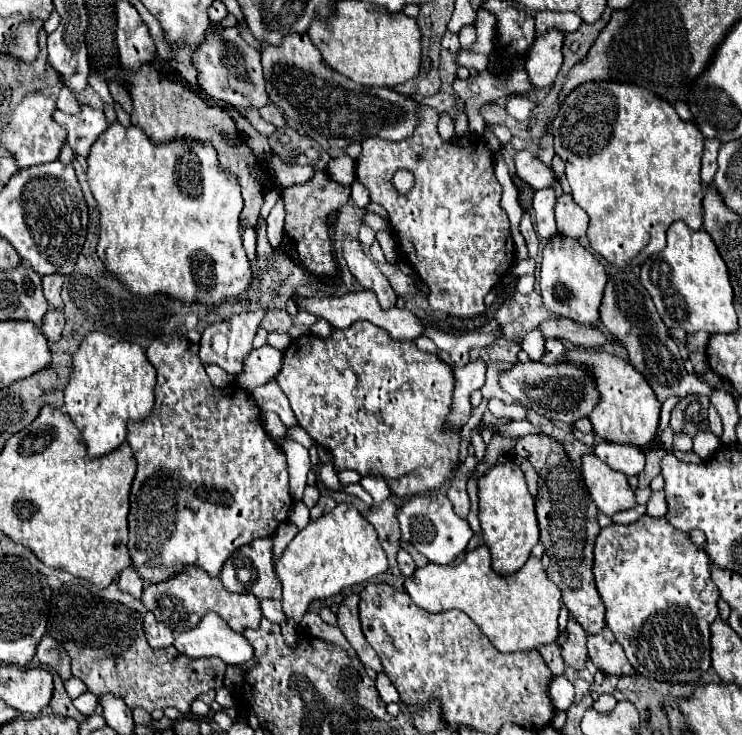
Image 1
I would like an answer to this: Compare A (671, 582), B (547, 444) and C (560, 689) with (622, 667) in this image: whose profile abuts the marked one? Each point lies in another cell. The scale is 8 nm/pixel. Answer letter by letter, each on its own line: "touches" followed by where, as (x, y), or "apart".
A: touches (622, 648)
B: touches (597, 633)
C: apart

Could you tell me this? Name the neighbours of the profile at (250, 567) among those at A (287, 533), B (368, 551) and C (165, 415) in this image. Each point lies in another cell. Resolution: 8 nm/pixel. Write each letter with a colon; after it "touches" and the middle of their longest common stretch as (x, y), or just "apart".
A: touches (272, 548)
B: touches (277, 578)
C: touches (238, 550)

